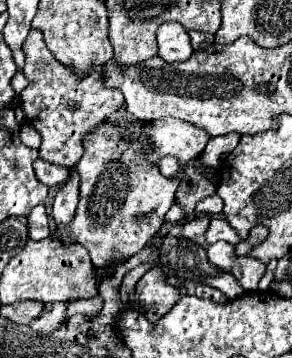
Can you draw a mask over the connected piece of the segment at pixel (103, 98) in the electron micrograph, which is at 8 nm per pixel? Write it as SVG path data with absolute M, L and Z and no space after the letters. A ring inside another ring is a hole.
M38 31L28 33L22 51L26 55L26 65L22 71L28 77L30 85L22 91L20 107L26 115L26 121L42 135L40 159L70 169L78 163L84 151L82 135L116 113L124 105L124 95L118 89L108 89L104 85L103 66L95 66L86 77L80 77L74 73L72 67L58 63L48 47L44 47L44 39Z

